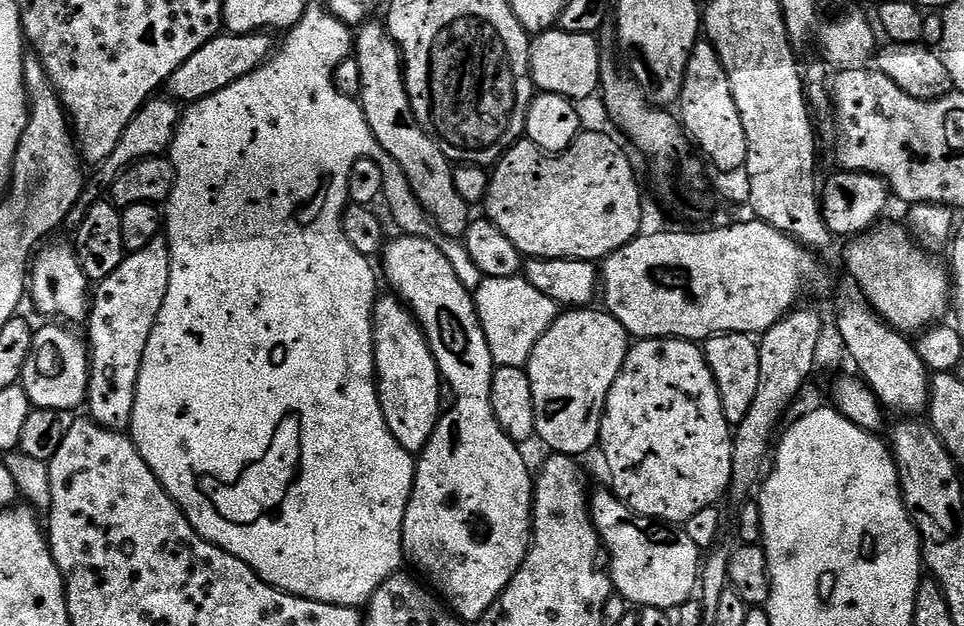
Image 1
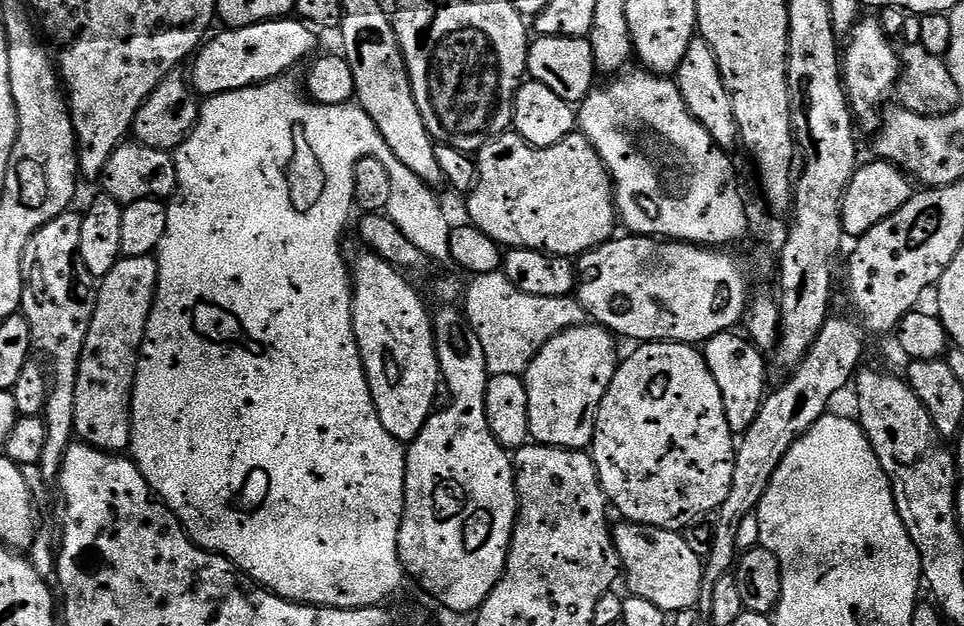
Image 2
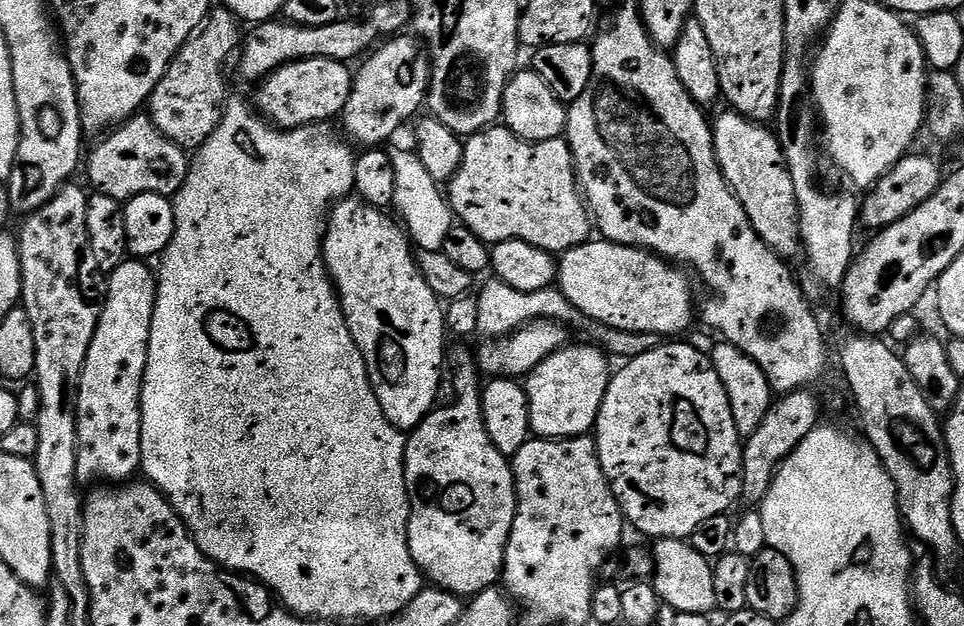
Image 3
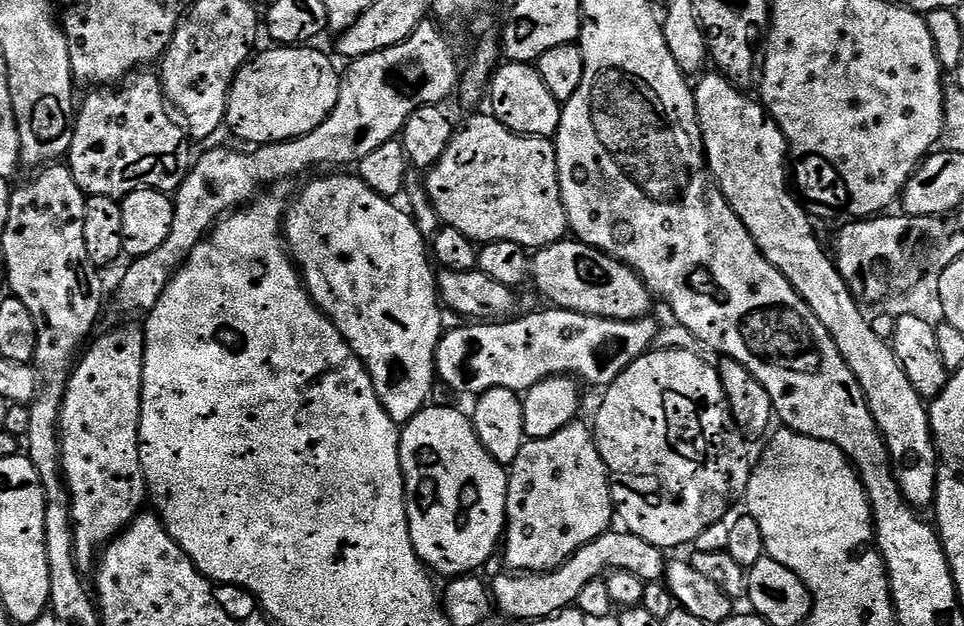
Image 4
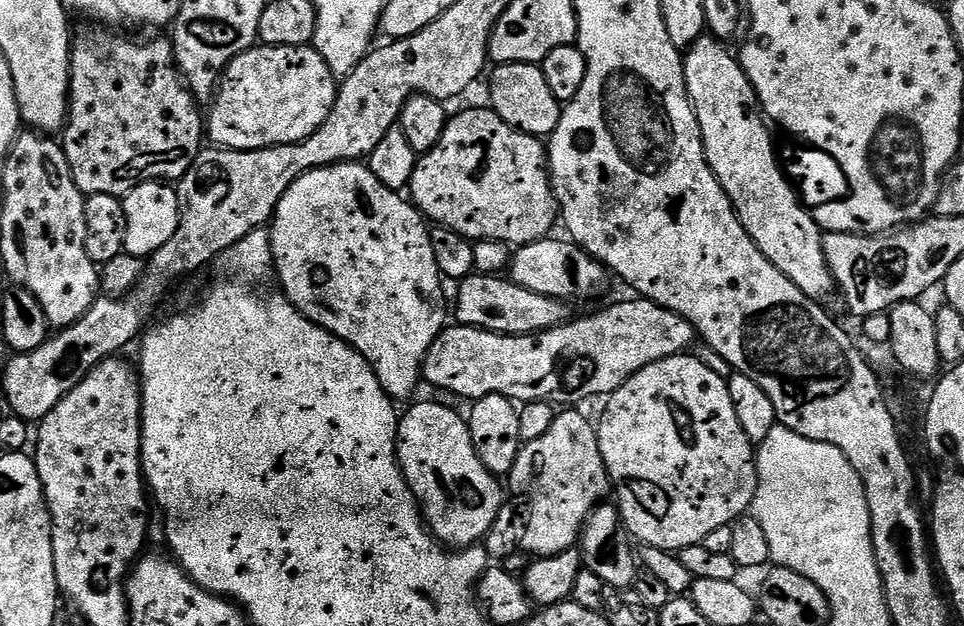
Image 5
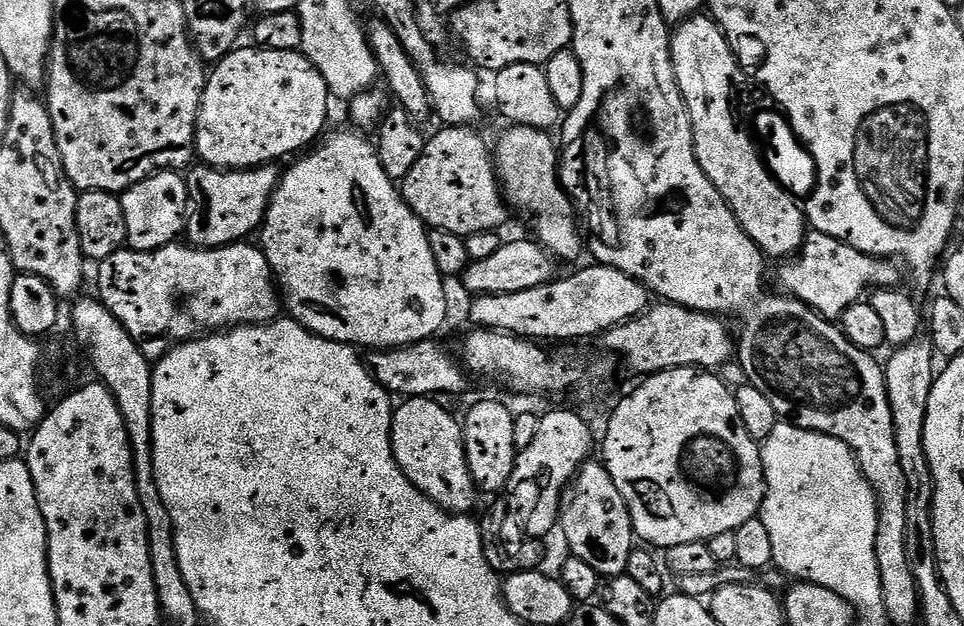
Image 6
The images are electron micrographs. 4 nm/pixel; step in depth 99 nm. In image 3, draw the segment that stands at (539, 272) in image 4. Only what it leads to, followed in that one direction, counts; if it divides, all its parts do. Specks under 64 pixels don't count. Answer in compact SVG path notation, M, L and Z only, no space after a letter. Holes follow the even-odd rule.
M603 238L589 239L588 243L580 244L563 253L558 260L558 289L582 314L591 319L596 319L606 326L617 327L618 330L632 332L649 332L661 338L676 338L679 332L687 333L693 327L692 324L692 284L688 281L689 273L683 267L677 266L659 256L655 252L647 252L645 248L631 248L625 244L612 244Z

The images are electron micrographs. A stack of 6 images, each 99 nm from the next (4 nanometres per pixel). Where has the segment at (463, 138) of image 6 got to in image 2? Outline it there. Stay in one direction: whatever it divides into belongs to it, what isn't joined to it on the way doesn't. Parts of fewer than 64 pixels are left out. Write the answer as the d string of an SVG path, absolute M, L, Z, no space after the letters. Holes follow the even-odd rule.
M512 130L488 141L478 153L476 185L467 193L466 200L467 219L508 250L533 248L551 256L579 258L617 235L618 217L611 175L595 145L579 130L549 148L535 148Z

